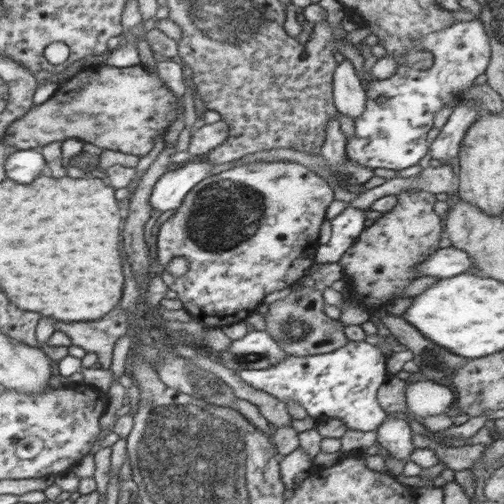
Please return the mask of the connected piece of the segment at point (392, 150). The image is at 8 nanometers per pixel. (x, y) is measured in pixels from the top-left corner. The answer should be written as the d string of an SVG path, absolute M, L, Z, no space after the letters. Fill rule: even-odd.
M481 20L457 22L438 32L429 33L421 40L412 42L412 47L428 49L434 57L433 65L430 69L418 70L402 64L397 67L397 71L390 78L369 82L370 88L367 90L364 113L355 121L356 134L352 138L346 138L348 143L345 147L348 157L362 167L402 171L419 164L429 152L430 143L427 134L433 128L436 113L448 103L457 105L460 102L462 92L472 86L476 79L484 77L491 56L490 37L487 27ZM380 96L389 97L389 102L386 105L378 104L377 99Z

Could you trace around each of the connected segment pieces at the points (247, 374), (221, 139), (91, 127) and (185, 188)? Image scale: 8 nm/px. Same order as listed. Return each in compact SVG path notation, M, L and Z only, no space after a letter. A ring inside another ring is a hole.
M348 341L334 352L310 356L288 355L275 366L264 370L242 370L238 374L254 390L278 398L283 404L292 400L317 419L328 416L340 419L350 429L378 430L387 413L380 407L376 392L391 376L386 370L387 357L376 345L366 341Z
M227 120L214 124L206 124L196 132L192 132L188 153L196 157L206 155L217 146L221 146L231 136L231 128Z
M141 64L126 68L98 65L82 68L72 78L69 78L56 89L53 96L44 104L34 105L28 113L24 113L7 127L2 137L2 144L17 150L39 150L50 142L66 139L78 139L82 142L100 147L104 150L120 151L138 157L144 157L154 148L154 139L167 132L183 114L178 107L178 98L168 89L163 80L146 71Z
M194 161L176 170L162 173L150 193L152 209L166 212L180 208L185 196L210 175L213 166L209 162Z

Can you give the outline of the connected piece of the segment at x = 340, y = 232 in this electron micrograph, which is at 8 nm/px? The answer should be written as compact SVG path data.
M344 208L332 222L332 238L317 248L315 260L318 263L339 262L342 255L352 246L366 228L366 215L358 208Z

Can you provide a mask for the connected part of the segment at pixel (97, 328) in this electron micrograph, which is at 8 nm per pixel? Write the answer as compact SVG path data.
M118 305L93 321L64 322L56 321L56 332L64 332L71 338L71 344L80 346L87 353L98 353L98 367L109 369L112 363L116 341L129 335L128 311Z

